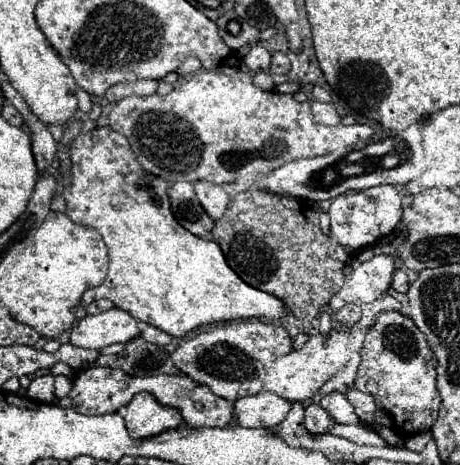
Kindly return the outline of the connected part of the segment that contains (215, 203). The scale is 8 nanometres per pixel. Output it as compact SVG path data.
M197 180L195 182L195 194L199 198L199 202L203 204L205 212L211 216L211 218L221 218L227 204L229 204L229 196L227 192L219 186L219 184L211 184L211 182L205 182L205 180Z

